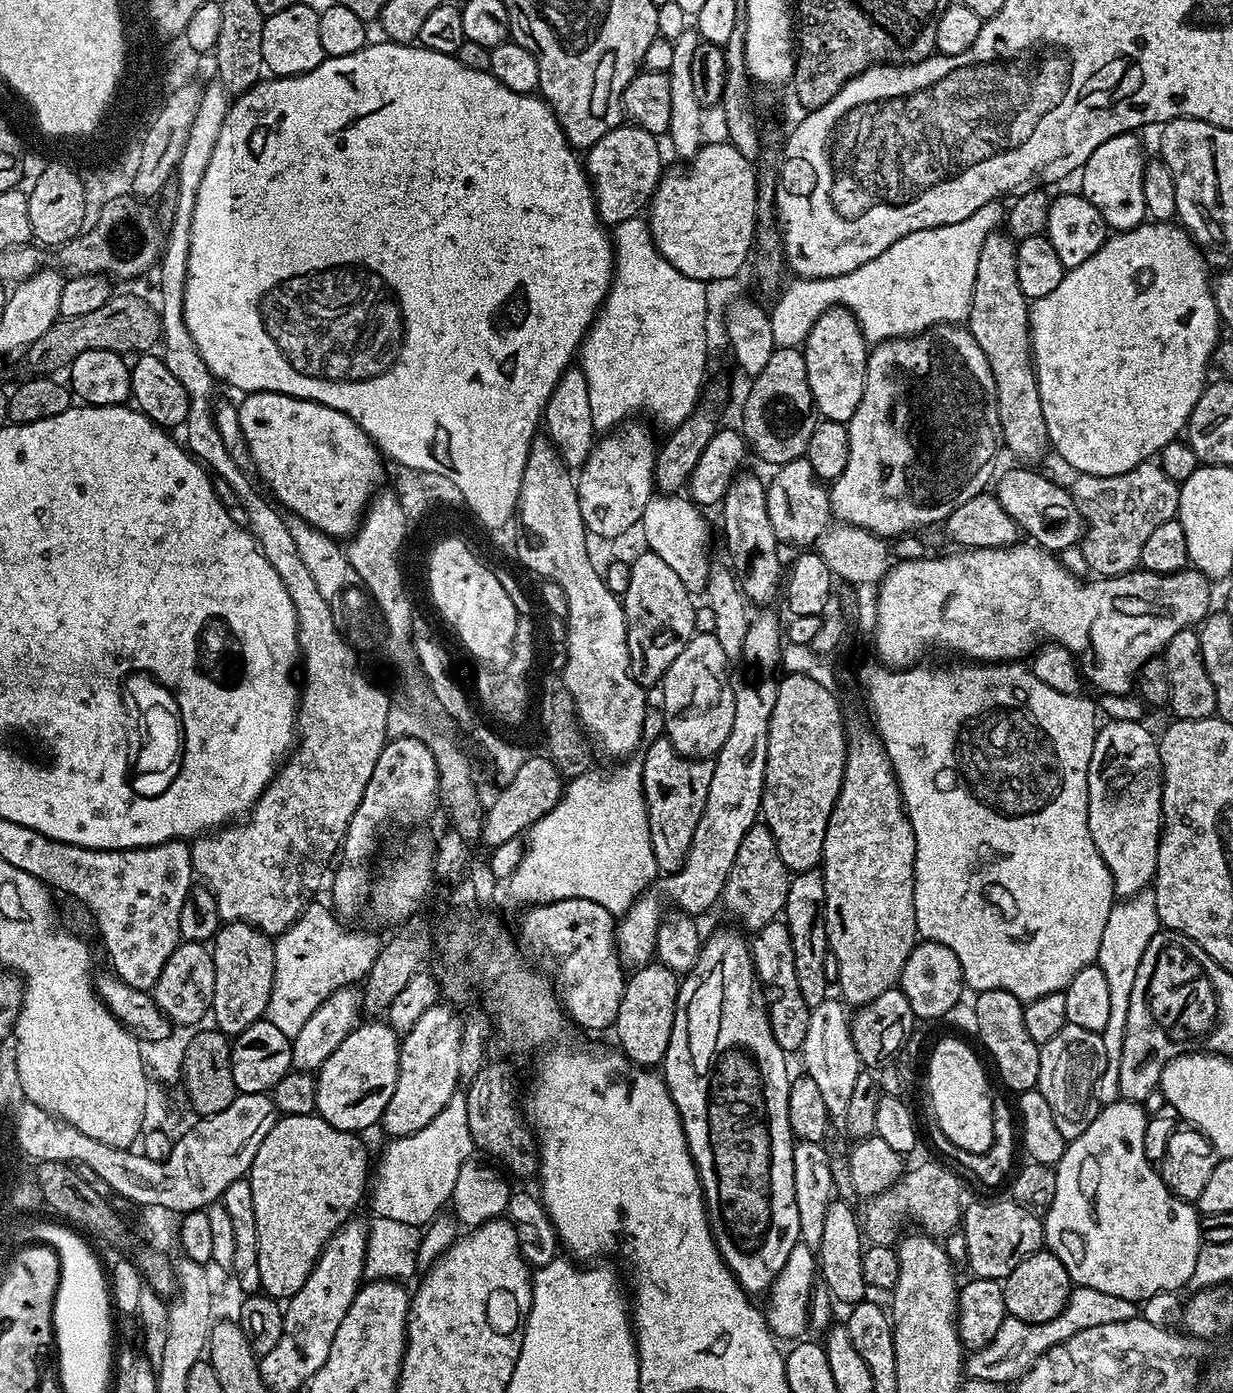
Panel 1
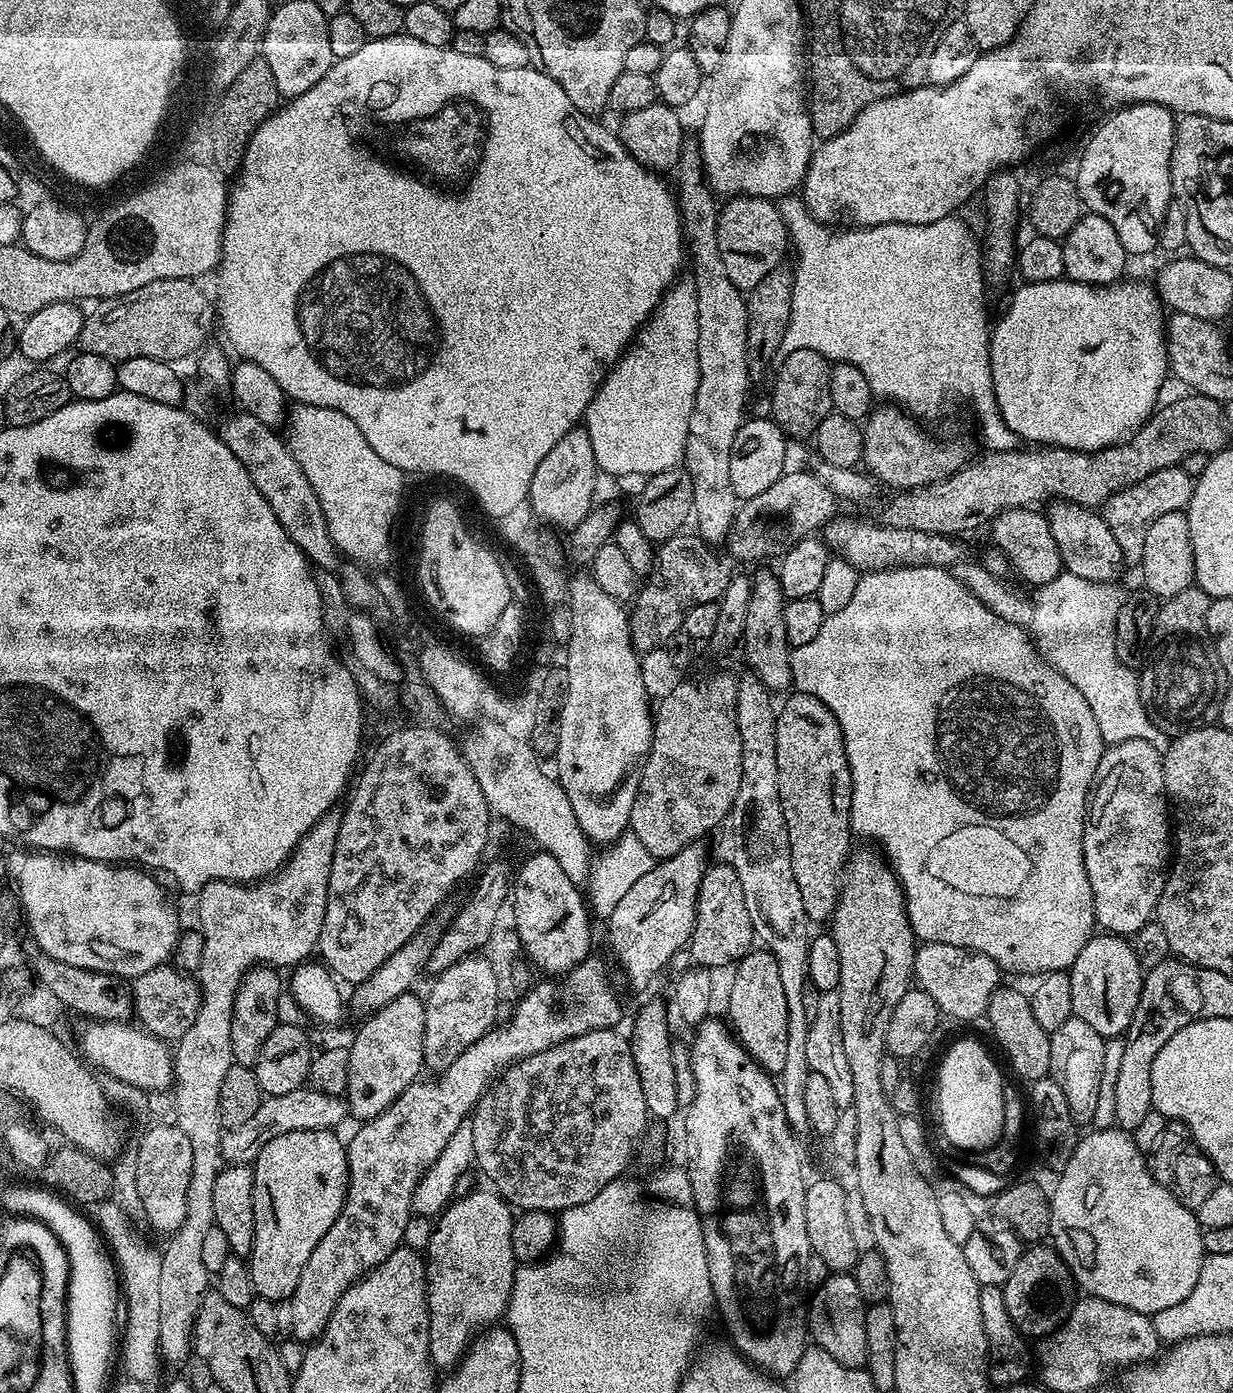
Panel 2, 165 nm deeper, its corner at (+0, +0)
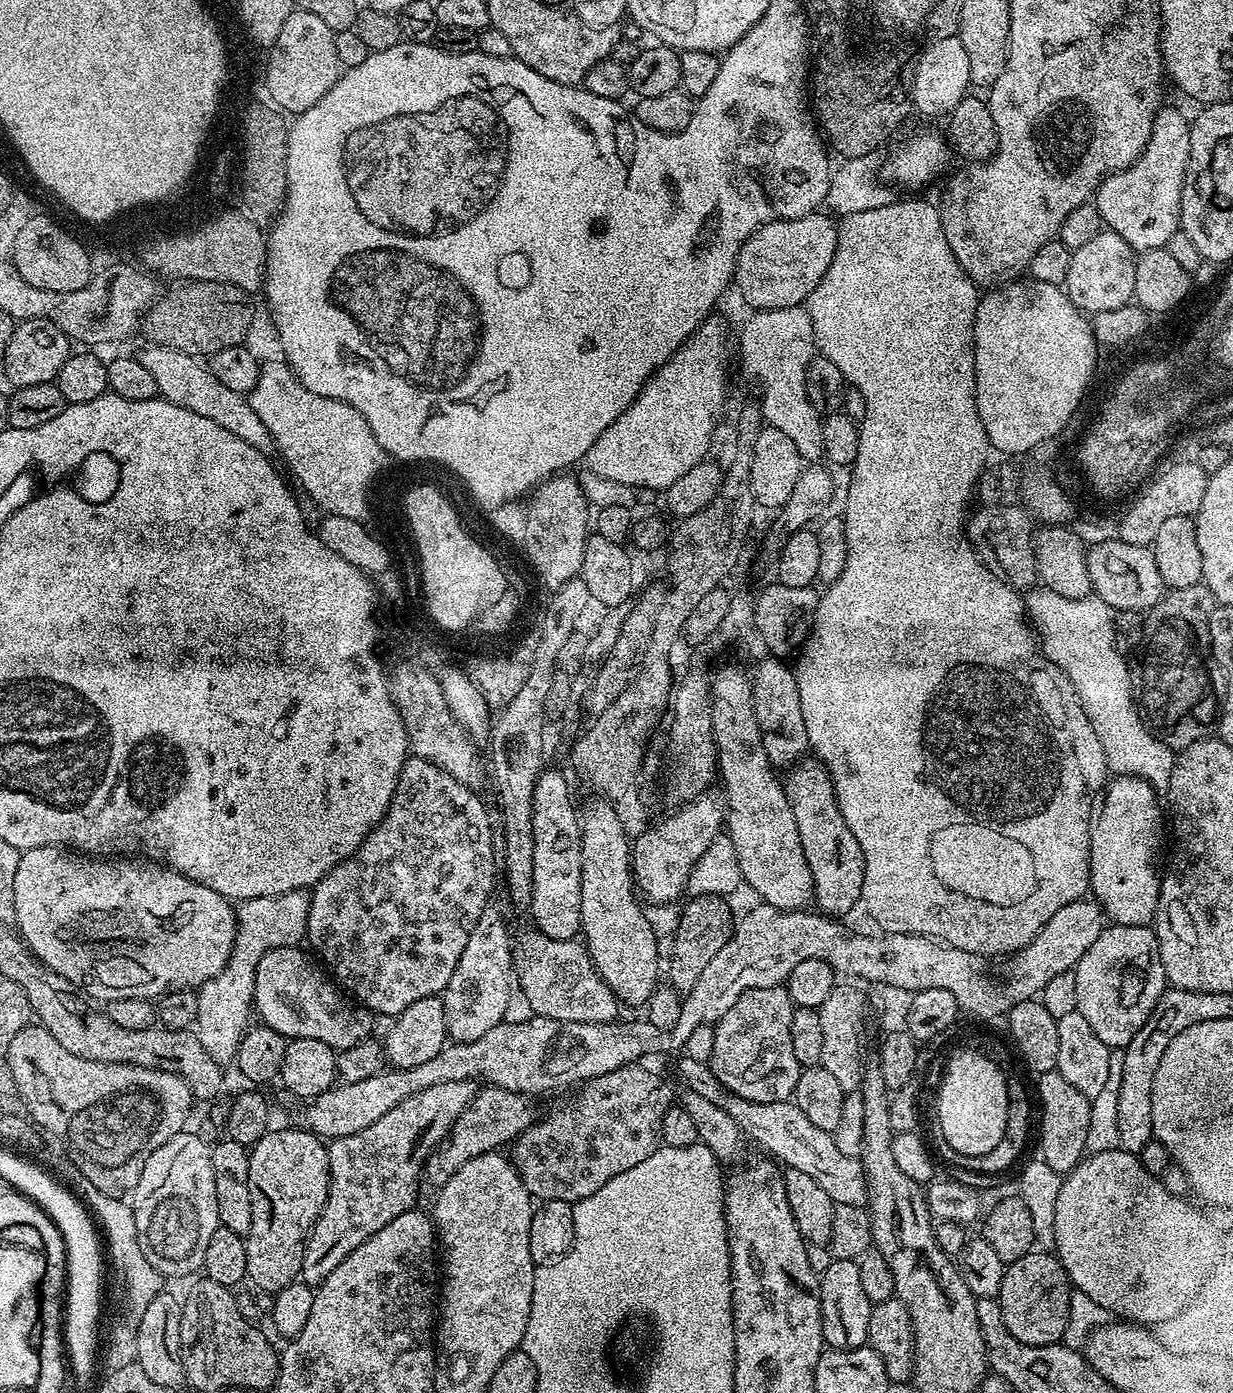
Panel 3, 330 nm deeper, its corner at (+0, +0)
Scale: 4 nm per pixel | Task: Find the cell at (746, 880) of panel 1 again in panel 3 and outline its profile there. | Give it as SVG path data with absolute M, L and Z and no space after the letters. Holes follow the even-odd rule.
M693 896L687 901L684 913L676 924L676 937L672 940L672 961L667 961L666 976L669 976L671 987L681 994L690 994L698 978L718 950L726 946L732 936L734 915L728 909L729 901L723 896Z

